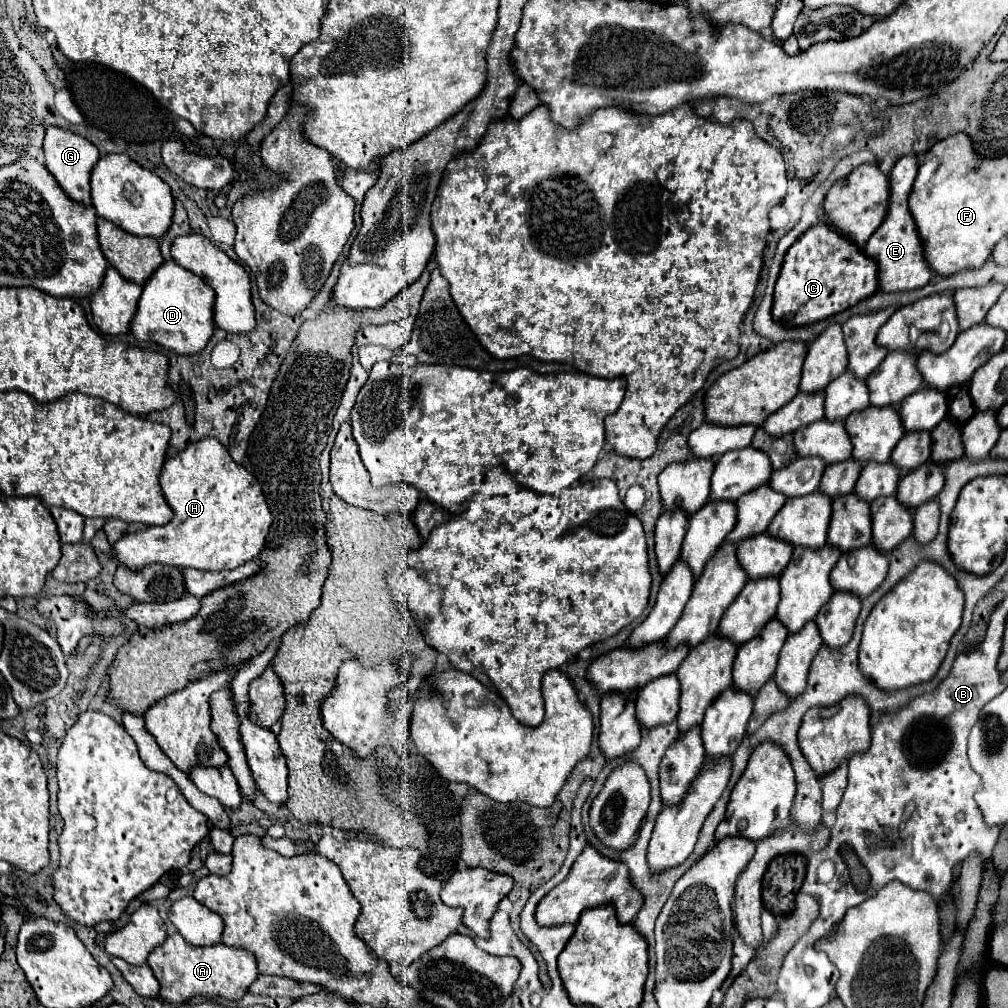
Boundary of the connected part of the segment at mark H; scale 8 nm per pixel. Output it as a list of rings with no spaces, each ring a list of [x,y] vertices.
[[[201,439],[167,459],[159,481],[173,519],[167,525],[149,527],[119,539],[113,545],[113,561],[133,571],[153,563],[197,571],[225,571],[259,555],[273,523],[271,511],[259,481],[233,461],[217,439]]]

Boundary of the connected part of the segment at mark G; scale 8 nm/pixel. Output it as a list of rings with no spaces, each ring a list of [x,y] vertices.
[[[49,127],[43,149],[45,149],[45,167],[57,179],[57,183],[67,193],[67,197],[81,205],[93,205],[93,201],[89,197],[89,173],[93,171],[93,165],[97,165],[95,161],[101,159],[97,147],[81,135],[75,135],[71,131],[65,131],[59,127]]]

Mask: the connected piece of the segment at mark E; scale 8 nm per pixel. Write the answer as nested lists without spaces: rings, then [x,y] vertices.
[[[915,155],[901,157],[895,163],[895,167],[889,175],[889,209],[887,209],[887,215],[883,219],[883,225],[877,227],[877,231],[869,237],[869,241],[863,249],[863,253],[877,263],[877,281],[879,281],[881,293],[913,291],[913,289],[927,285],[927,281],[933,277],[933,273],[929,273],[931,269],[927,267],[927,263],[921,257],[921,241],[919,241],[919,235],[915,229],[915,221],[913,221],[909,207],[907,207],[907,197],[911,193],[915,175],[917,175],[917,157]]]

